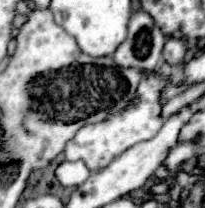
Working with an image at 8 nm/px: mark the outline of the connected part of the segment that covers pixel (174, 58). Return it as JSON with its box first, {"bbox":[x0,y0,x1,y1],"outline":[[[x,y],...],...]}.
{"bbox":[164,38,186,66],"outline":[[[168,38],[166,46],[164,46],[164,60],[170,64],[170,66],[178,66],[178,62],[184,62],[186,60],[186,42],[184,40],[174,40],[174,38]]]}

